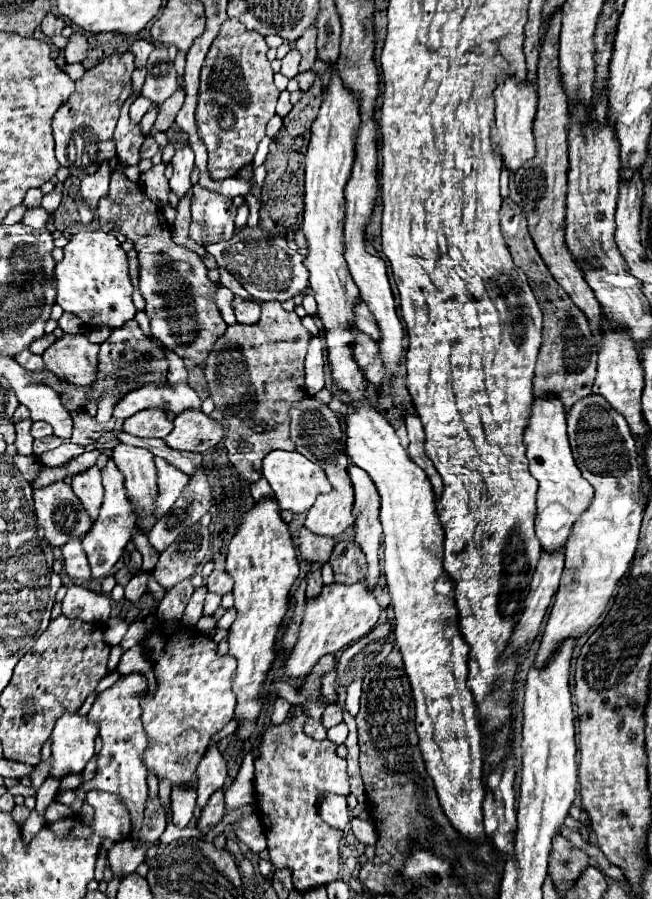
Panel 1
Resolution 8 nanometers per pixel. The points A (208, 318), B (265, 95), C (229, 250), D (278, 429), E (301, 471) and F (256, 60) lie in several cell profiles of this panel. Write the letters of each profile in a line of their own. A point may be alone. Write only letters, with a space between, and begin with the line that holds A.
A
B F
C
D
E

